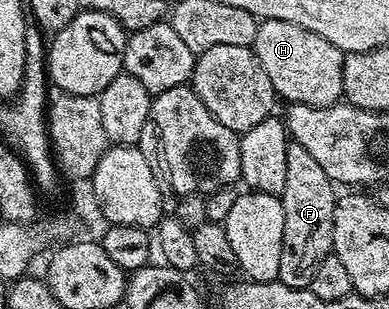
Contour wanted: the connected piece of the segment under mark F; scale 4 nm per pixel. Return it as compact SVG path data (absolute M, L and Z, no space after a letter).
M290 142L288 147L288 172L284 191L280 194L284 207L284 247L280 251L278 280L288 287L309 289L316 267L333 250L332 219L336 200L335 182L324 175L324 167L312 159L312 154L300 143Z

